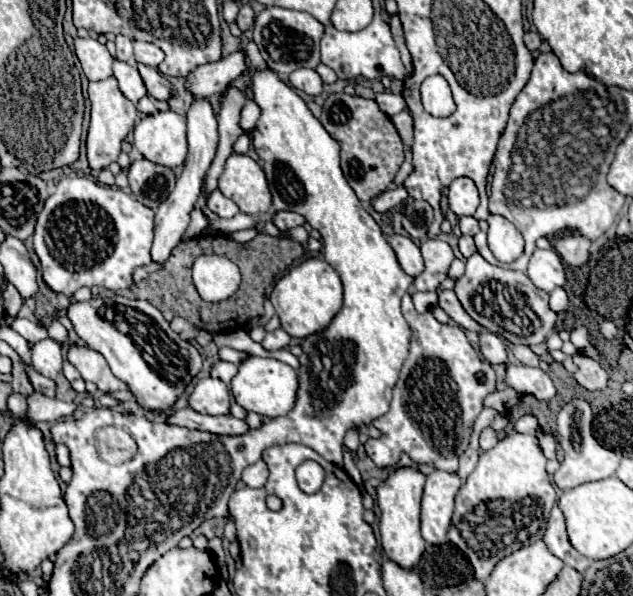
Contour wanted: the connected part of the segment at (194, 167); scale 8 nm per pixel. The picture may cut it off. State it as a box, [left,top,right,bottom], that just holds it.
[152,98,218,264]

